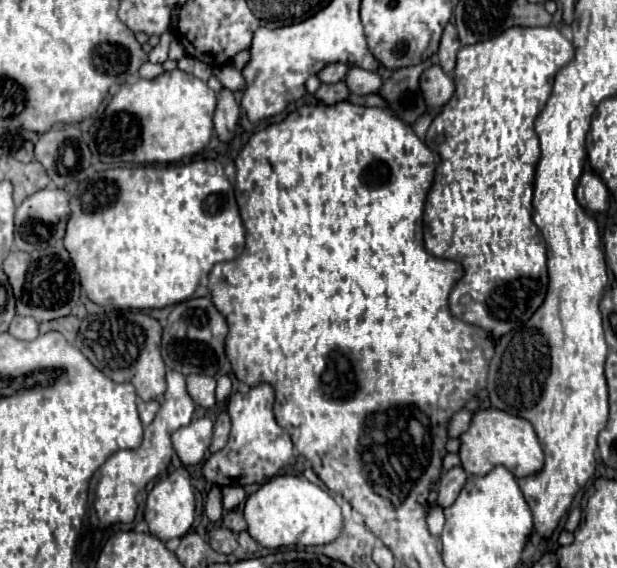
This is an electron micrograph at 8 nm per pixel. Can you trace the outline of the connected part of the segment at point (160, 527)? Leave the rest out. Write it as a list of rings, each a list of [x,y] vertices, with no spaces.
[[[178,468],[166,478],[158,480],[156,486],[148,492],[144,520],[148,522],[150,534],[160,538],[162,542],[168,542],[172,538],[182,538],[190,530],[194,522],[194,488],[190,482],[190,474],[184,468]]]

